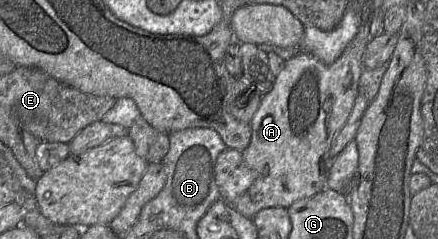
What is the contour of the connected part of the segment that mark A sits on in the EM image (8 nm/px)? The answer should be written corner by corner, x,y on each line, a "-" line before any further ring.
364,22
344,52
331,64
325,64
303,50
285,61
283,69
275,77
272,90
261,97
259,107
251,119
251,140
242,151
242,156
246,166
256,171
257,177
231,204
233,209
252,219
264,208
288,208
300,199
327,189
328,174
334,160
329,153
331,143
352,111
363,72
363,55
372,39
370,26

